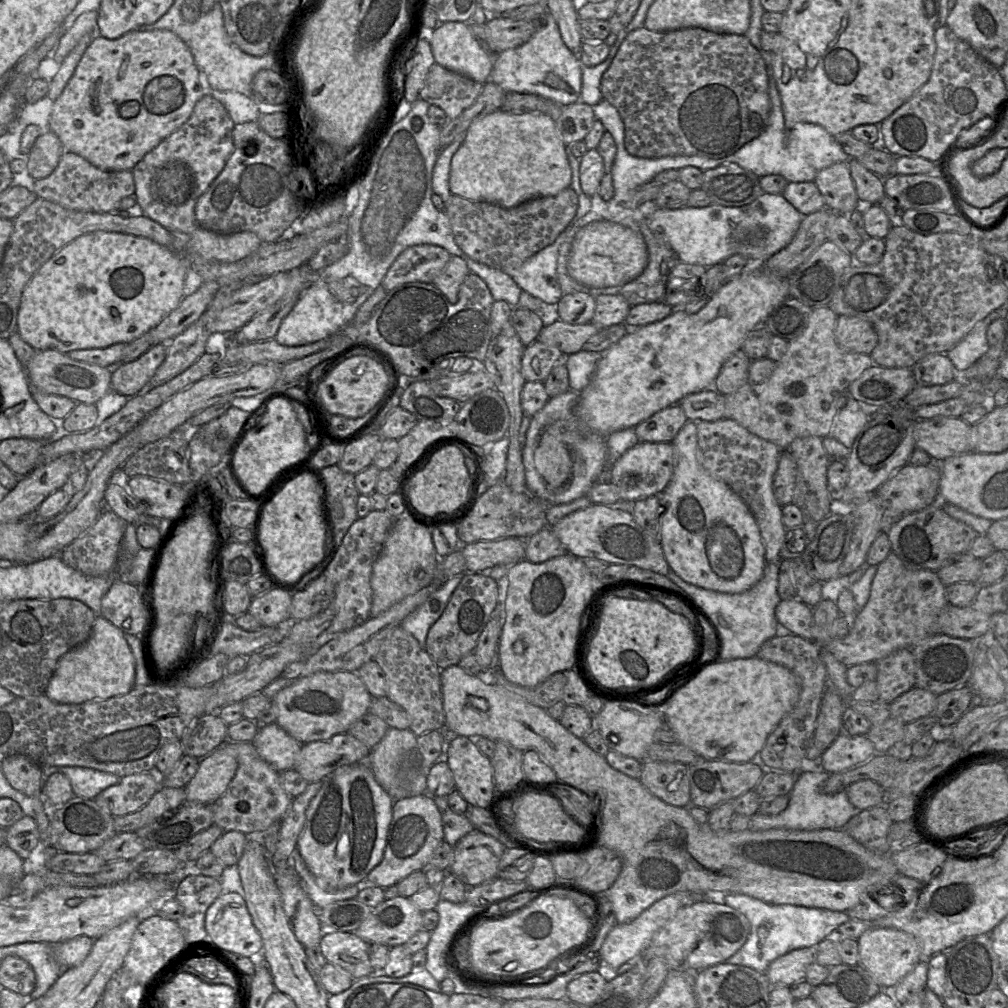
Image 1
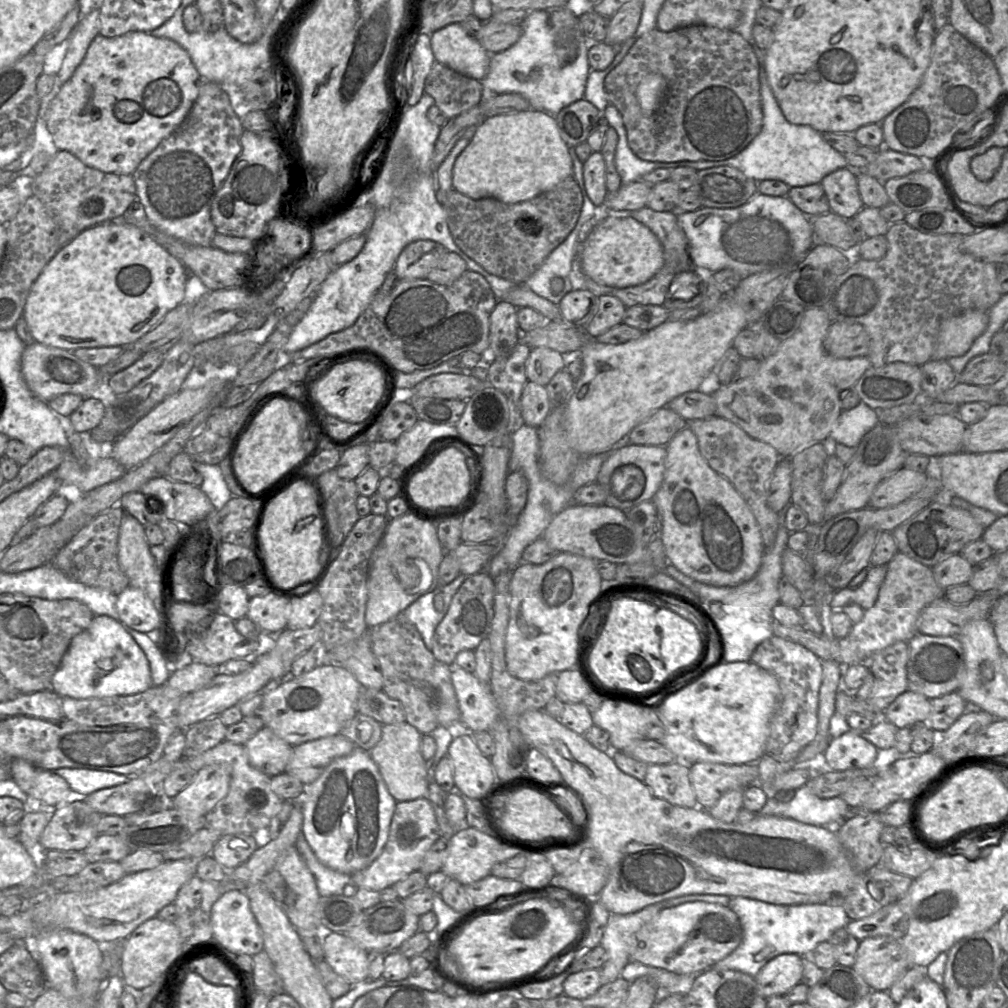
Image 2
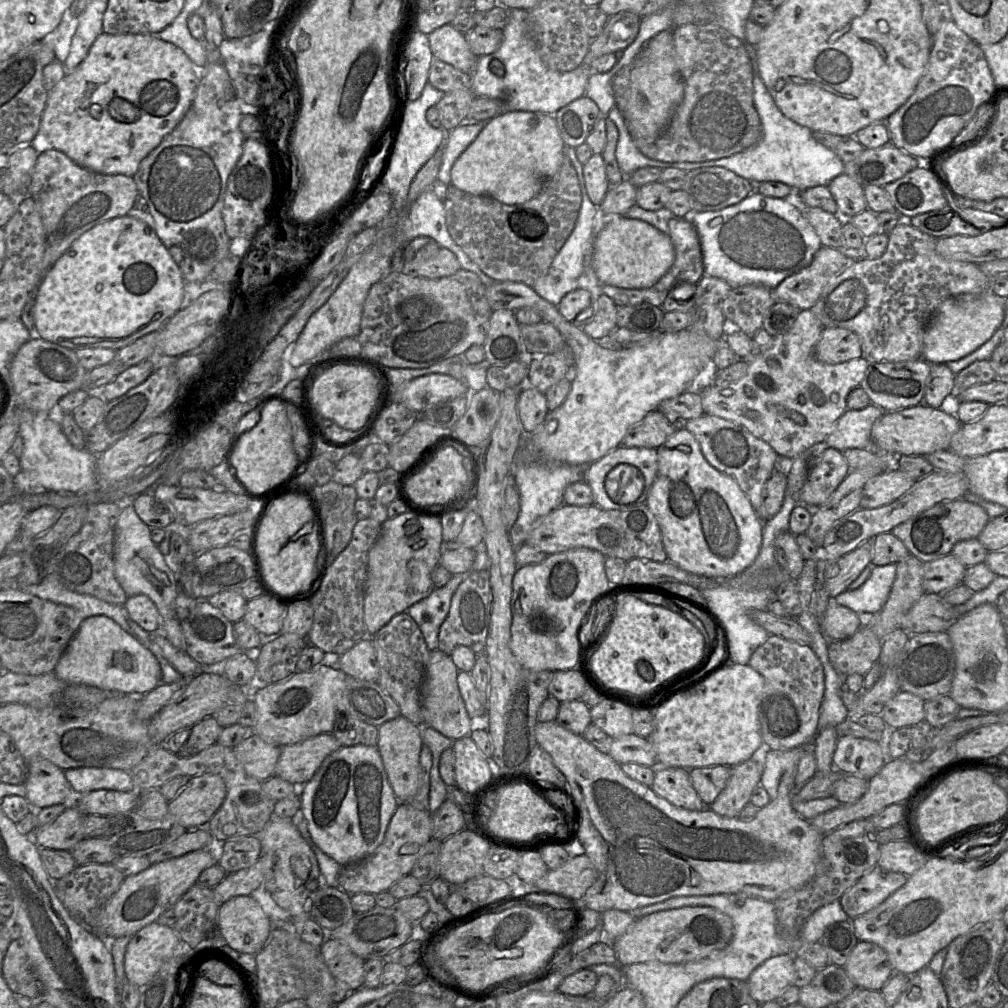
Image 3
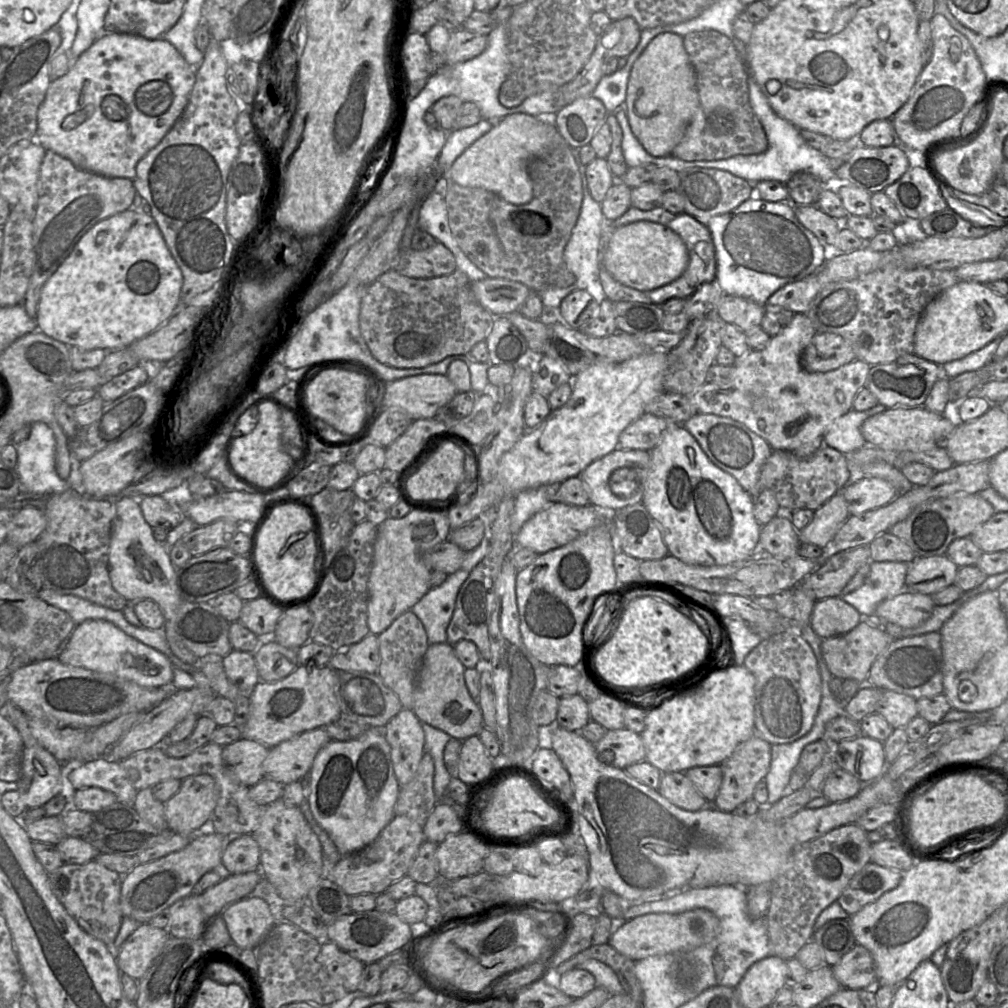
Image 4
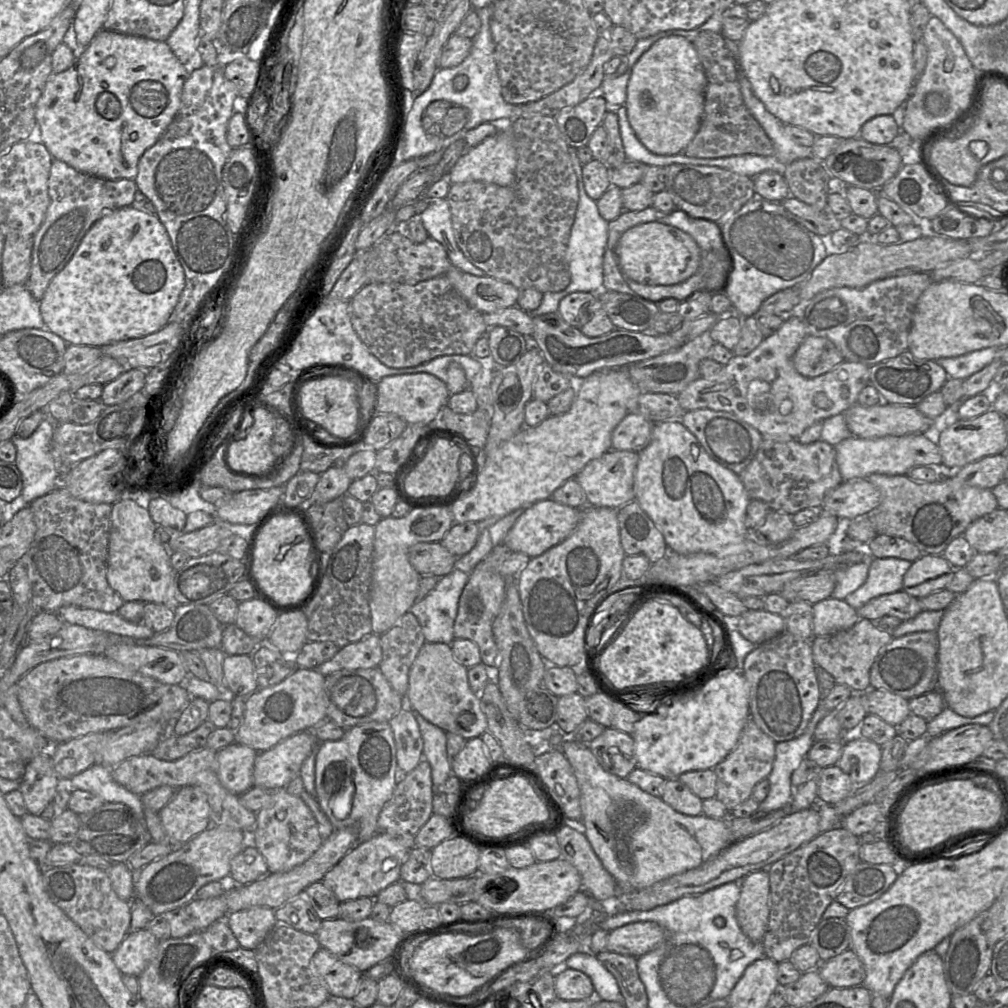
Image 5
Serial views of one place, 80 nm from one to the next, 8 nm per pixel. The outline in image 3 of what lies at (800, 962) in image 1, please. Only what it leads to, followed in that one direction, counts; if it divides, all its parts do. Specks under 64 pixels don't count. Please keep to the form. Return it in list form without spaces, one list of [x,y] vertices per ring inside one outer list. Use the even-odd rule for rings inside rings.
[[[781,954],[767,959],[746,980],[751,997],[760,1005],[775,1001],[794,977],[794,955]]]

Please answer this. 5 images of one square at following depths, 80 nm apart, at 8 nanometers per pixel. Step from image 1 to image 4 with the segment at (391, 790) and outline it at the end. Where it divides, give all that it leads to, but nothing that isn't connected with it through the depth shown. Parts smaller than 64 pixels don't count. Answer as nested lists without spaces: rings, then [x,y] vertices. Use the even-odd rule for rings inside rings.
[[[402,709],[383,728],[391,748],[395,777],[400,786],[409,783],[425,753],[422,723],[413,710]]]

